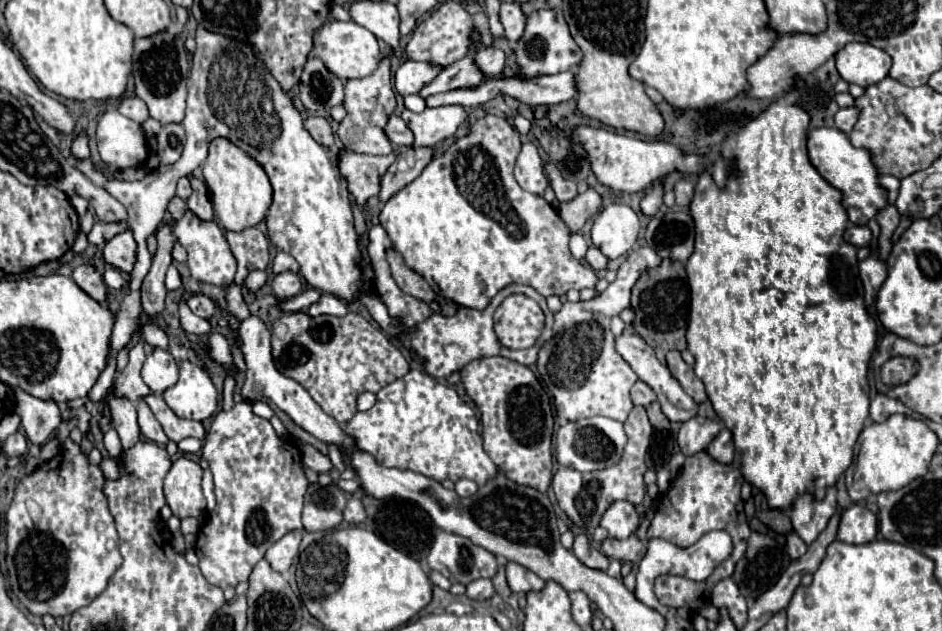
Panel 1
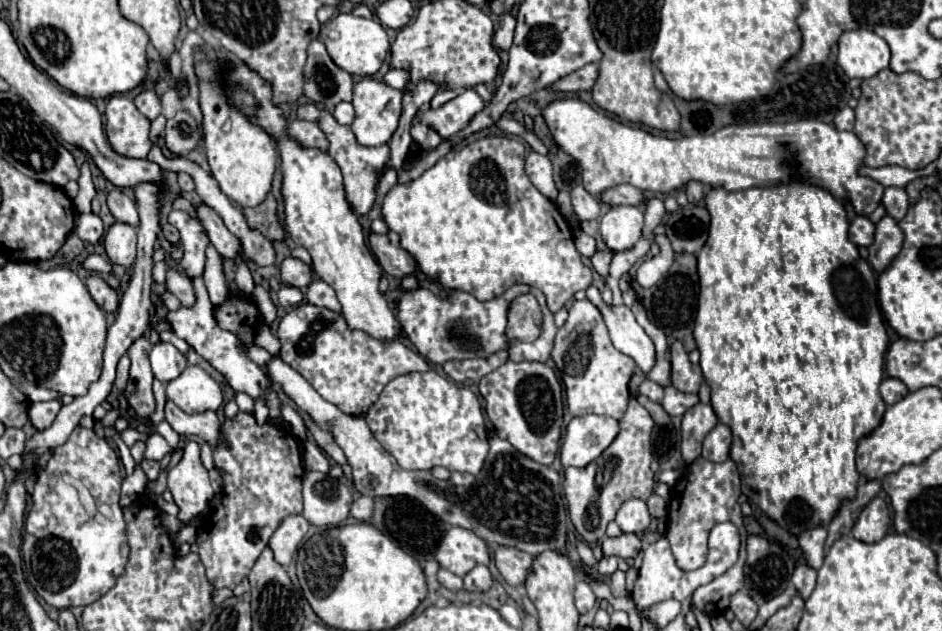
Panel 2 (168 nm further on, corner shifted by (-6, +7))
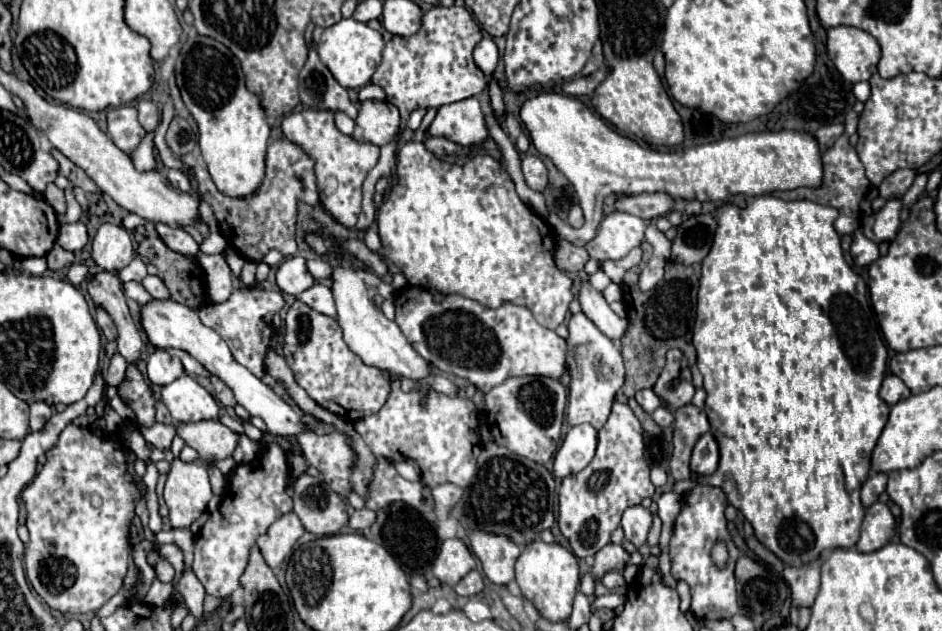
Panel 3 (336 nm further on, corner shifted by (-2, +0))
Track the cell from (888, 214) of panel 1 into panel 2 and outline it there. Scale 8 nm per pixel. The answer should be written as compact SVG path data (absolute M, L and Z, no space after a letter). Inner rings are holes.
M885 188L885 194L883 194L883 204L885 204L885 210L889 216L893 216L895 220L901 220L909 208L909 200L907 200L907 192L905 188Z

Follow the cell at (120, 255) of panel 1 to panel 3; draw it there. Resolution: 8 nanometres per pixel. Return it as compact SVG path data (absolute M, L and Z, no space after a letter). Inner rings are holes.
M105 223L93 239L93 261L111 273L121 271L133 259L133 241L129 231L119 225Z

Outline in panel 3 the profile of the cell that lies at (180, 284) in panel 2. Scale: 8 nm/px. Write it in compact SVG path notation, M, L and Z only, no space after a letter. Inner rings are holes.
M147 275L147 279L143 279L143 287L153 295L153 299L171 299L169 289L165 287L165 283L157 277L157 275Z

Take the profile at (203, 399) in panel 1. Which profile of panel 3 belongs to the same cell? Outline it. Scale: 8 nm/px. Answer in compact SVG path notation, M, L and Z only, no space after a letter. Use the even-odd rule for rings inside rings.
M181 375L173 383L165 385L161 391L161 399L177 423L217 419L219 415L217 401L189 375Z

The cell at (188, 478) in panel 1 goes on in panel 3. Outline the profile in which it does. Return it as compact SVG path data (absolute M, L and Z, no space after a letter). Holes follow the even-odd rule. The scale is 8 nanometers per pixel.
M175 459L165 483L165 505L169 509L171 527L185 529L207 509L213 497L209 475L203 465L183 463Z

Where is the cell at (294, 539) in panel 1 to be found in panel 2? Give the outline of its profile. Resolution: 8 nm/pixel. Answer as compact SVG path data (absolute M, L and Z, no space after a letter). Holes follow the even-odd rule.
M291 514L281 520L279 528L273 532L269 540L269 548L273 550L275 560L281 566L287 566L293 560L307 528L309 528L309 522L301 514Z

